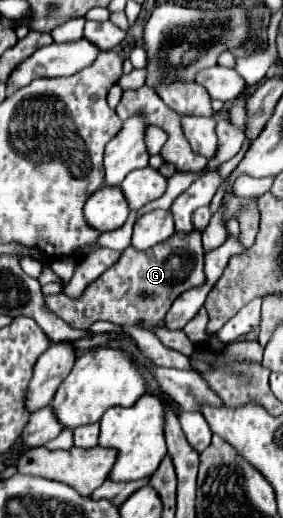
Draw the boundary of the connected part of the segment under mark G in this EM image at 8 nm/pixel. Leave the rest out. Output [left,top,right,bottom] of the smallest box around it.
[45,229,205,329]

